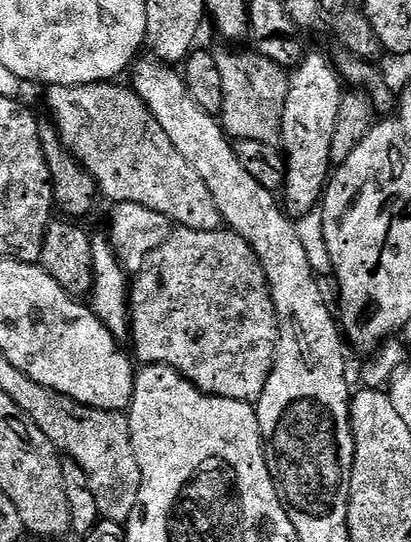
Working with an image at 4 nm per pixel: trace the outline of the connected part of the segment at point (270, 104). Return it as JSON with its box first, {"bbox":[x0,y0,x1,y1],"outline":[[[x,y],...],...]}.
{"bbox":[215,47,289,145],"outline":[[[224,47],[228,49],[215,50],[216,62],[218,63],[218,71],[222,78],[222,111],[218,114],[218,120],[224,127],[224,132],[228,134],[229,138],[235,139],[236,141],[245,141],[246,139],[254,139],[254,143],[266,143],[267,145],[276,145],[281,140],[282,134],[286,129],[286,122],[284,119],[284,112],[286,111],[286,95],[288,94],[288,79],[289,74],[281,67],[278,63],[274,63],[270,59],[266,59],[258,52],[247,51],[248,53],[235,53],[235,48]]]}

